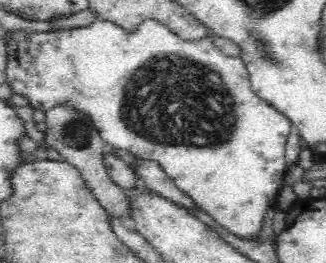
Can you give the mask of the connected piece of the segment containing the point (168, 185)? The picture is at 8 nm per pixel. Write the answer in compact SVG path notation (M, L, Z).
M140 160L138 173L143 176L146 187L148 190L160 194L163 198L167 198L183 205L189 209L202 210L200 206L196 206L196 202L187 196L176 184L172 178L169 178L165 171L158 163L153 160Z

